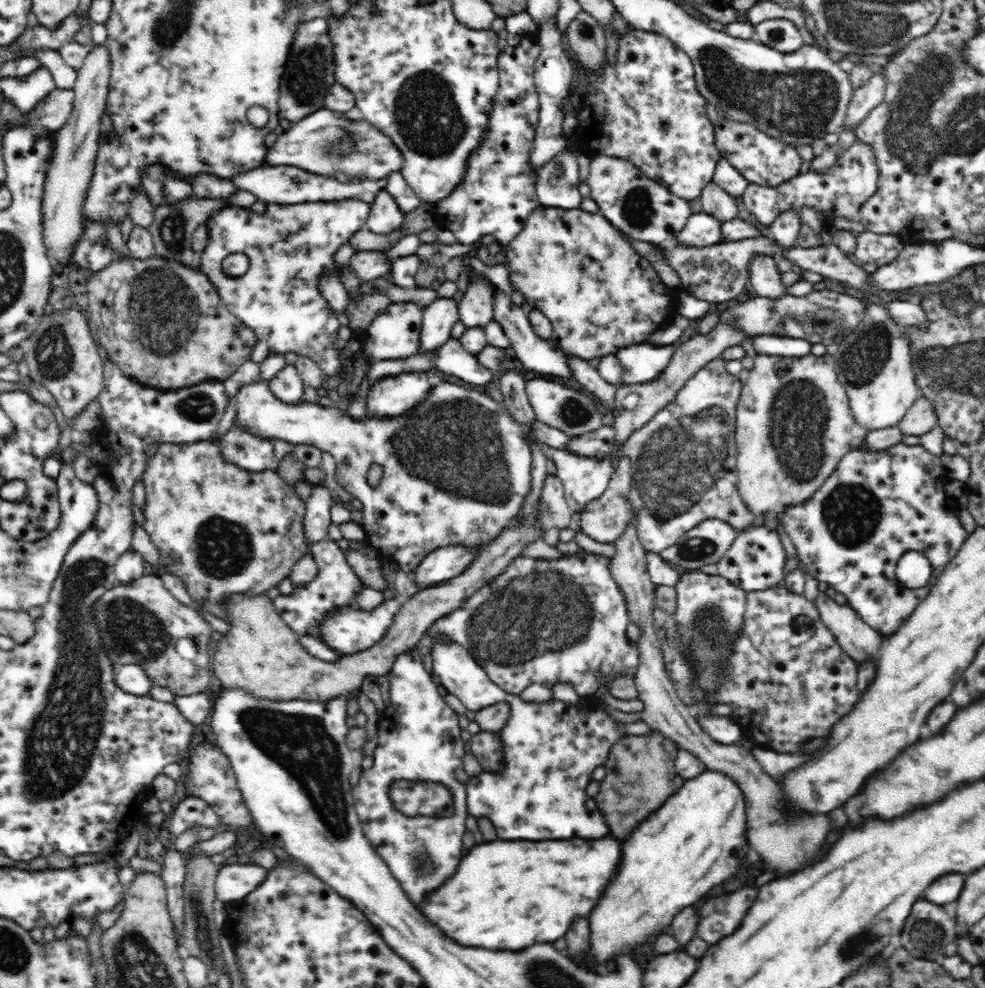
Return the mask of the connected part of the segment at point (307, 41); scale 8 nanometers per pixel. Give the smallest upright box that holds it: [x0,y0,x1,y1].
[279,17,335,123]

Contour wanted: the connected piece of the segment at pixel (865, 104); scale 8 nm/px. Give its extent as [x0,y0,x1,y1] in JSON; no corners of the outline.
[842,70,886,132]

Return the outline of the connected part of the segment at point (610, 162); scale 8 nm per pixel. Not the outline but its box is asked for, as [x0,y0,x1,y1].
[586,156,692,248]

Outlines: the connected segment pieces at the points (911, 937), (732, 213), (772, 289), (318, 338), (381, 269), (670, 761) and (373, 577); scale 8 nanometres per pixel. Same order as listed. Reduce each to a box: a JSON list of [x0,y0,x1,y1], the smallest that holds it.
[[900,898,957,961],[700,180,743,222],[748,253,786,298],[200,199,370,377],[347,250,394,284],[594,731,678,839],[344,545,388,593]]

